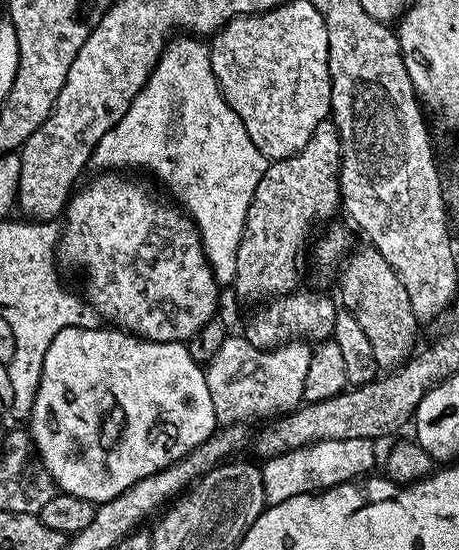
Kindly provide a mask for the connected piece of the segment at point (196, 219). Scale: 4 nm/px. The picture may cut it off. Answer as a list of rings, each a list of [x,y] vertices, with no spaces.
[[[177,36],[166,45],[161,59],[157,61],[157,67],[154,68],[149,79],[145,82],[144,88],[135,96],[131,108],[127,108],[123,120],[119,120],[119,124],[115,124],[115,128],[111,128],[111,132],[107,132],[107,136],[103,136],[99,140],[99,144],[93,150],[91,162],[94,167],[97,165],[96,169],[101,172],[150,170],[151,173],[157,174],[158,180],[163,185],[169,186],[170,192],[178,198],[176,201],[183,207],[184,213],[188,214],[194,224],[197,225],[197,231],[201,234],[201,243],[205,246],[205,257],[209,259],[209,265],[213,268],[213,277],[217,279],[218,283],[229,284],[232,283],[235,276],[235,256],[239,252],[239,240],[243,236],[243,224],[247,220],[247,208],[251,204],[251,196],[255,196],[255,188],[259,188],[259,180],[263,180],[267,159],[259,152],[259,148],[255,148],[251,136],[247,136],[247,128],[243,128],[243,120],[239,120],[239,116],[229,107],[227,100],[221,95],[221,88],[217,85],[217,77],[211,68],[209,46],[201,42],[204,41],[197,36]]]

